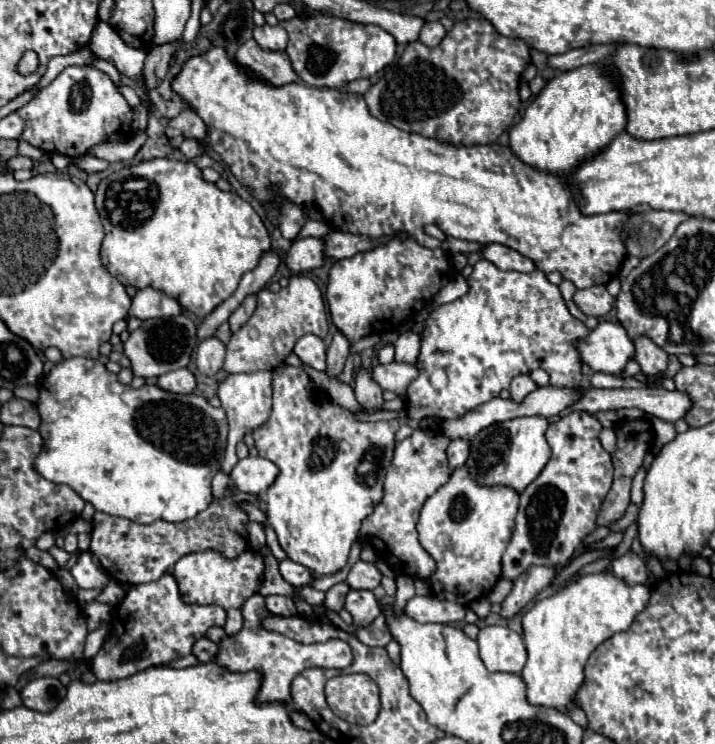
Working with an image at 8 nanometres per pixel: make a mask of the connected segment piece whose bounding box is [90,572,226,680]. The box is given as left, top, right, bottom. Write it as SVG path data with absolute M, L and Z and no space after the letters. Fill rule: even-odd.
M164 572L156 582L132 584L124 600L114 606L112 622L108 644L100 648L90 664L98 680L128 678L150 666L168 664L190 654L194 642L204 638L208 628L224 626L226 610L216 604L186 604L172 572Z

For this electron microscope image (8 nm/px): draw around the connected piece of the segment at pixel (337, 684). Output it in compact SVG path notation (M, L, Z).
M340 674L326 682L326 702L350 724L372 724L380 712L378 686L368 674Z

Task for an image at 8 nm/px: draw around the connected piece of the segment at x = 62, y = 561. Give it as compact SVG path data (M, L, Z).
M52 546L48 552L50 552L52 558L58 562L58 566L60 566L60 568L66 568L66 570L72 568L72 564L76 562L76 556L78 556L78 552L76 552L76 554L68 554L66 550L56 548L56 546Z

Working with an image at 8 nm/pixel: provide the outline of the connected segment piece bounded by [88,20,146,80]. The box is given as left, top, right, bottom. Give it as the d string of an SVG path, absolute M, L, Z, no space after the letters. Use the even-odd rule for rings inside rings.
M102 20L96 24L96 30L92 32L88 48L98 58L112 62L120 74L134 78L134 80L136 78L142 80L142 68L144 68L146 52L126 46L122 42L122 38L118 36L118 32L110 24L106 24Z

